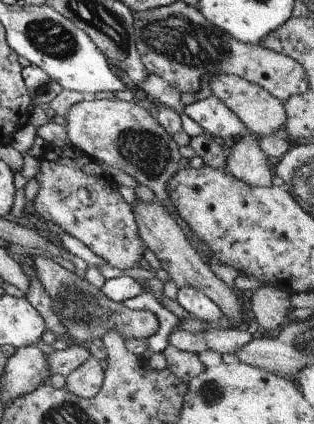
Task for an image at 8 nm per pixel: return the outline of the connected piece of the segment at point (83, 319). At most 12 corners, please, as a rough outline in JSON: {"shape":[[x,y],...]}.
{"shape":[[43,255],[33,260],[53,314],[75,342],[157,332],[151,312],[109,300]]}

